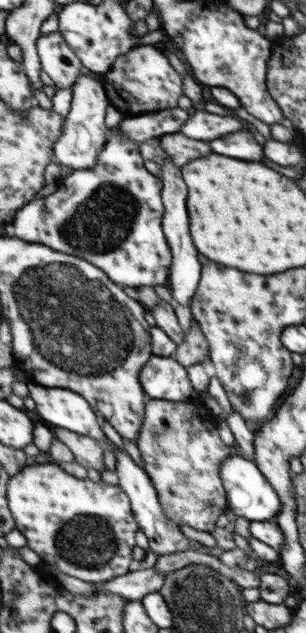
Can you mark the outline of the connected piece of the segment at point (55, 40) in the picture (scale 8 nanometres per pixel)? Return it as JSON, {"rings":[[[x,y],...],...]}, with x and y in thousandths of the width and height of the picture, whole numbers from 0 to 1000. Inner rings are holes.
{"rings":[[[193,47],[134,55],[121,63],[121,84],[134,109],[173,126],[183,142],[242,136],[281,109]]]}

